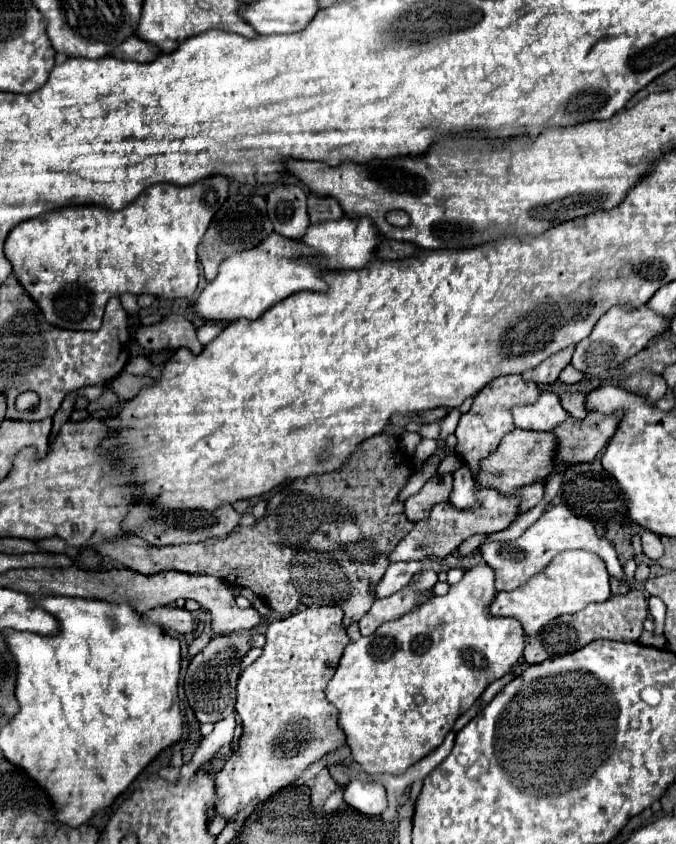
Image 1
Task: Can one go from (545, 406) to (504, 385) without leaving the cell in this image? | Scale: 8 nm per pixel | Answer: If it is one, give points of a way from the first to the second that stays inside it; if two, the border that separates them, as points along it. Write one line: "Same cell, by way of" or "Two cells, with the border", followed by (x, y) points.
Two cells, with the border (516, 427), (513, 417), (511, 416), (512, 409), (517, 406), (532, 404), (533, 402), (535, 402), (535, 400), (538, 400), (541, 390)

